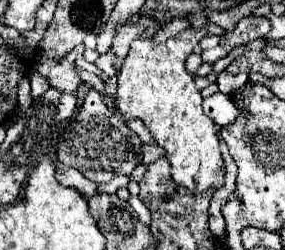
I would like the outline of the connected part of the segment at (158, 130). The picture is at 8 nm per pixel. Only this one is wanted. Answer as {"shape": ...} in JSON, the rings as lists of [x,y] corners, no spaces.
{"shape":[[[208,25],[204,29],[188,27],[176,37],[166,39],[164,45],[156,43],[154,37],[134,39],[118,75],[118,109],[128,117],[142,119],[146,123],[156,143],[166,149],[166,157],[172,165],[172,179],[194,193],[202,193],[206,189],[216,191],[222,185],[222,177],[216,177],[222,169],[222,157],[216,123],[202,111],[202,95],[184,63],[204,35],[222,33],[224,29],[218,25]]]}

